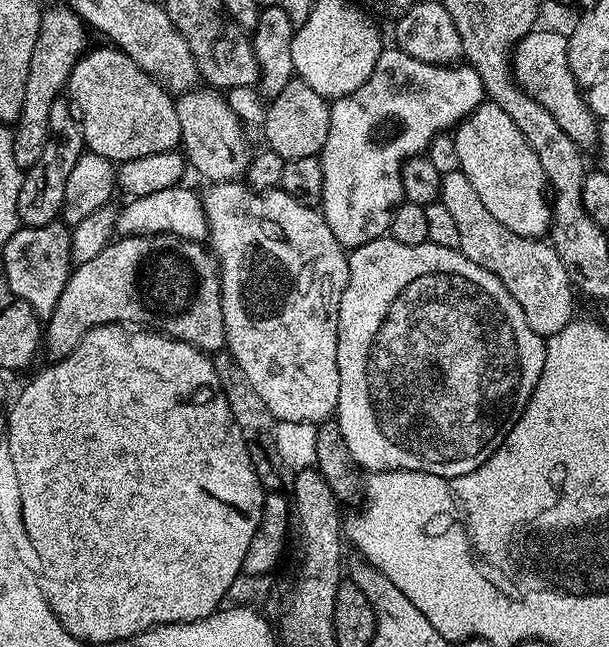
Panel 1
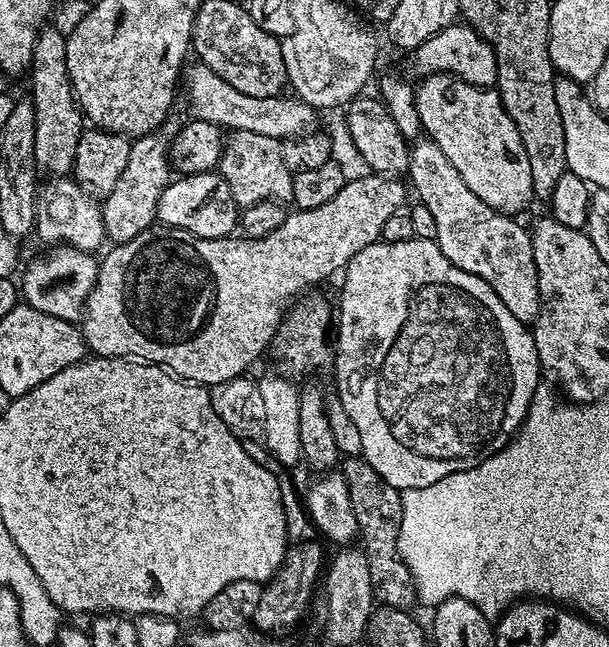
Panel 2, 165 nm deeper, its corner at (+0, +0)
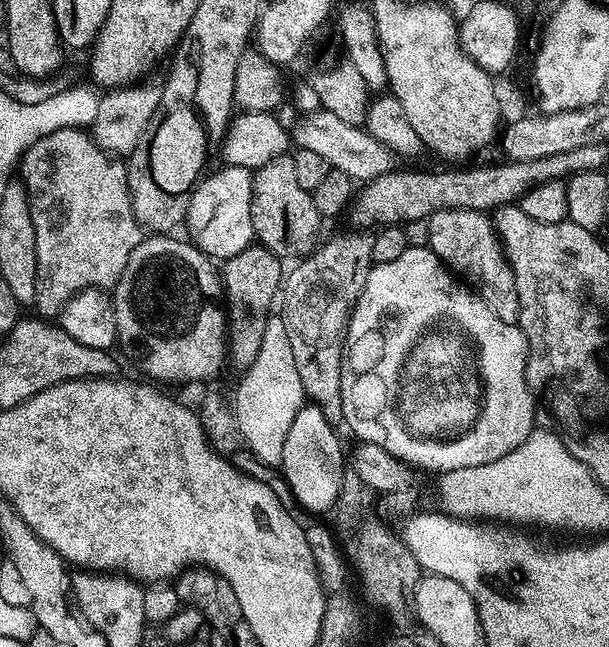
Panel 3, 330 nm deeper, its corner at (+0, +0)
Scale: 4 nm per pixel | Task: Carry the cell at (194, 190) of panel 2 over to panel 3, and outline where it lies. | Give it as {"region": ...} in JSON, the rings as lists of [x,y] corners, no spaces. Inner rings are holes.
{"region":[[[220,166],[213,176],[205,175],[188,197],[186,217],[187,235],[191,243],[216,262],[229,260],[234,254],[246,250],[253,243],[252,230],[252,178],[247,168]]]}

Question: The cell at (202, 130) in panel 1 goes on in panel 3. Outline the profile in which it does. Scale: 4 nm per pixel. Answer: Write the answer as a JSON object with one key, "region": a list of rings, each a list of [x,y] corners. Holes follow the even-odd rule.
{"region":[[[285,154],[266,162],[266,166],[255,169],[252,178],[252,230],[255,239],[268,248],[272,253],[281,258],[296,256],[303,258],[317,247],[316,235],[320,232],[322,217],[314,206],[312,193],[302,190],[302,185],[294,171],[294,162],[291,155]]]}

